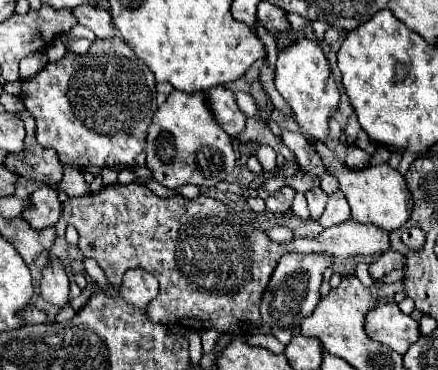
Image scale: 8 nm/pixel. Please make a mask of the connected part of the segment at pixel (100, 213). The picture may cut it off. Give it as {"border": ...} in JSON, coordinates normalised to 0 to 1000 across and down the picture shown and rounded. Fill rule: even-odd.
{"border":[[[260,495],[260,500],[247,500],[237,511],[228,511],[224,522],[196,522],[187,532],[169,532],[169,538],[155,538],[146,549],[146,592],[155,608],[169,608],[178,619],[178,635],[183,635],[183,678],[192,695],[210,695],[219,700],[219,711],[237,727],[242,749],[251,754],[251,765],[265,765],[260,781],[269,781],[269,765],[279,765],[279,743],[297,727],[297,722],[324,722],[333,727],[338,738],[347,738],[361,765],[365,765],[365,792],[361,803],[338,824],[338,851],[352,873],[370,873],[370,878],[402,878],[402,884],[425,884],[425,889],[443,889],[452,900],[461,895],[475,895],[475,889],[493,889],[498,900],[516,900],[525,911],[562,911],[562,905],[584,905],[584,900],[616,900],[616,884],[607,884],[594,862],[594,841],[589,841],[589,819],[598,814],[598,792],[607,786],[612,776],[612,759],[639,705],[644,689],[653,684],[753,684],[753,689],[767,689],[772,700],[785,700],[785,695],[813,695],[813,689],[863,689],[881,673],[890,673],[890,657],[886,657],[886,635],[881,624],[863,624],[863,614],[836,614],[836,608],[822,608],[822,603],[808,603],[804,592],[795,592],[790,603],[776,603],[776,608],[763,608],[753,619],[740,619],[731,635],[712,641],[712,646],[667,646],[658,657],[630,657],[621,651],[603,624],[594,619],[580,619],[575,608],[557,603],[525,559],[516,559],[507,543],[493,543],[493,538],[479,538],[470,527],[457,527],[447,538],[425,538],[425,532],[384,532],[384,538],[365,538],[356,532],[333,500],[320,500],[320,495],[292,495],[292,500],[274,500],[274,495]]]}

